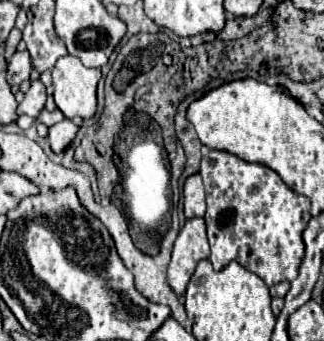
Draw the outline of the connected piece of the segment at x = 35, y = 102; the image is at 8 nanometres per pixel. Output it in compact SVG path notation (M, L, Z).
M31 81L31 87L25 93L25 99L19 103L17 113L35 119L43 111L43 107L45 107L45 85L41 81Z

